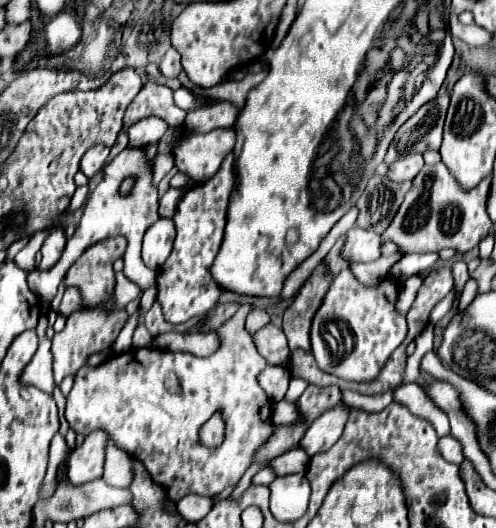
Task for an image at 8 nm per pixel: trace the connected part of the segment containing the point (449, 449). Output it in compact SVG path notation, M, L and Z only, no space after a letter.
M444 435L438 439L438 451L444 455L446 461L456 463L456 465L460 465L464 459L462 449L460 449L460 441L456 441L456 437L452 437L452 435Z

